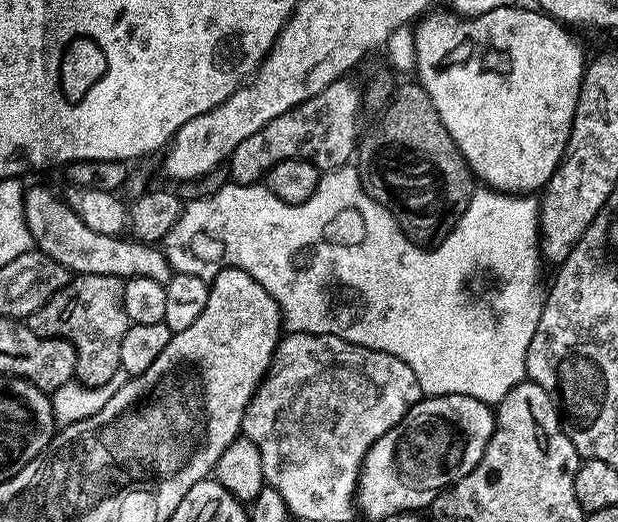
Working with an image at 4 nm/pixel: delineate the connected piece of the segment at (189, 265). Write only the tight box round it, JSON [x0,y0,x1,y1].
[177,165,544,405]

